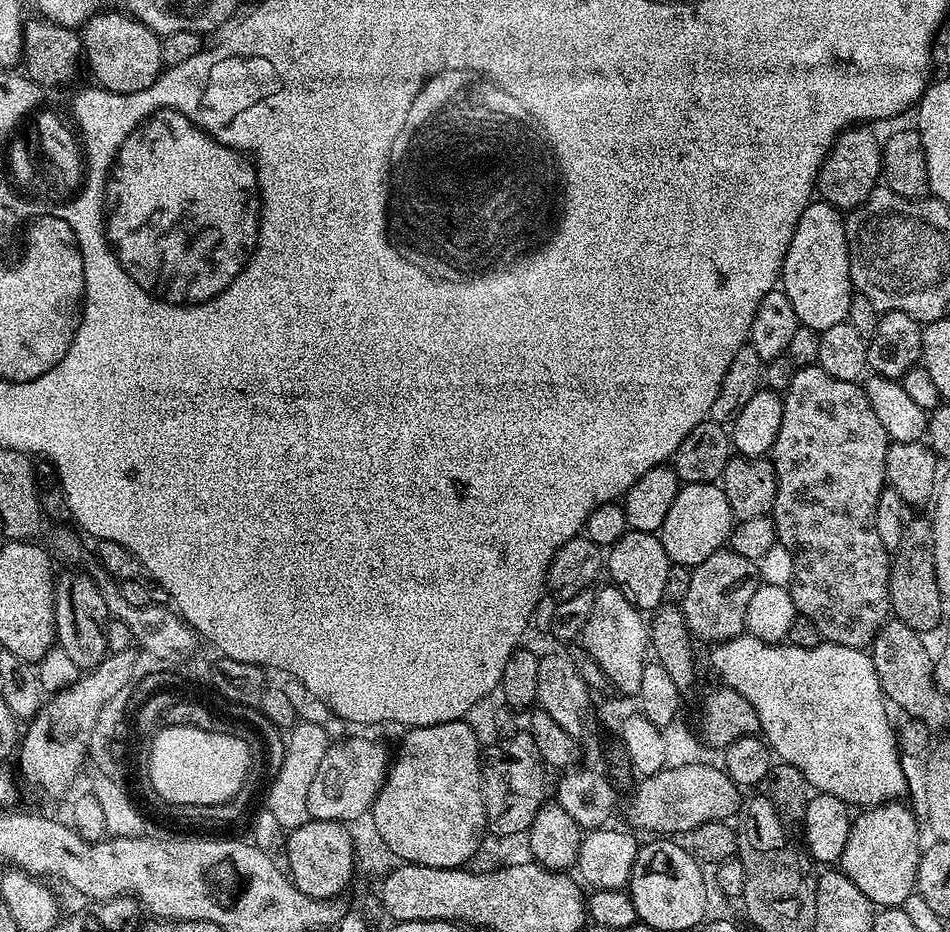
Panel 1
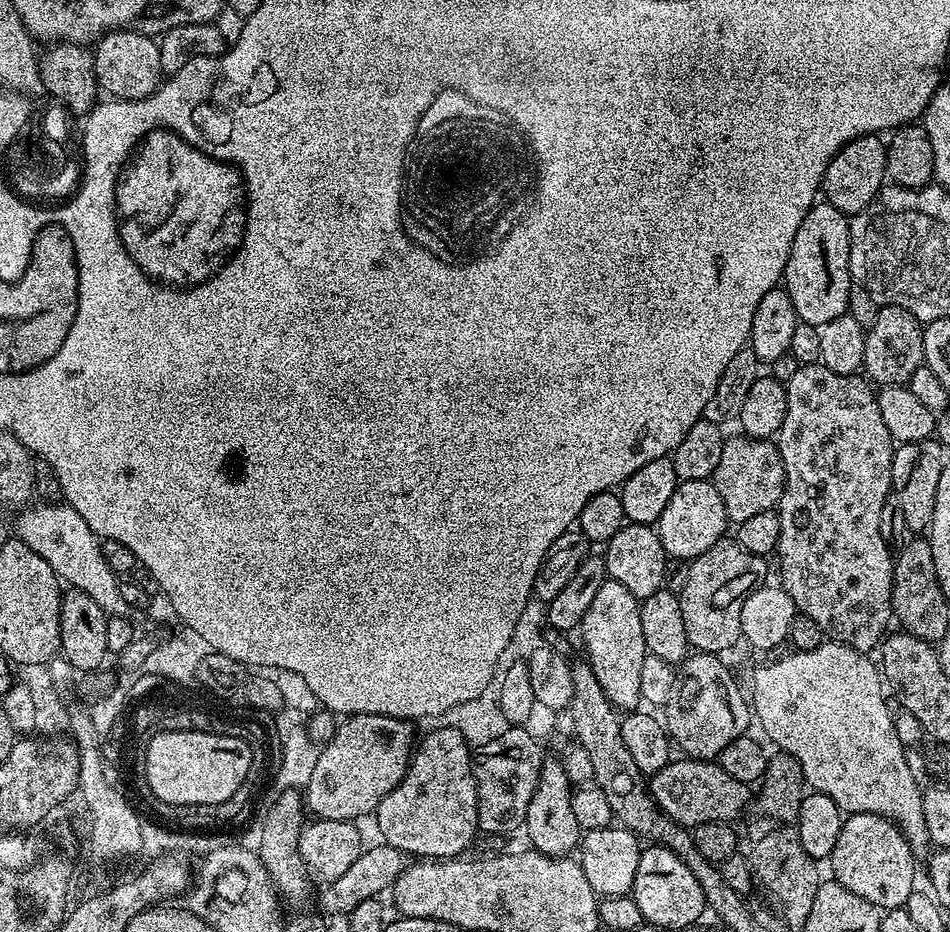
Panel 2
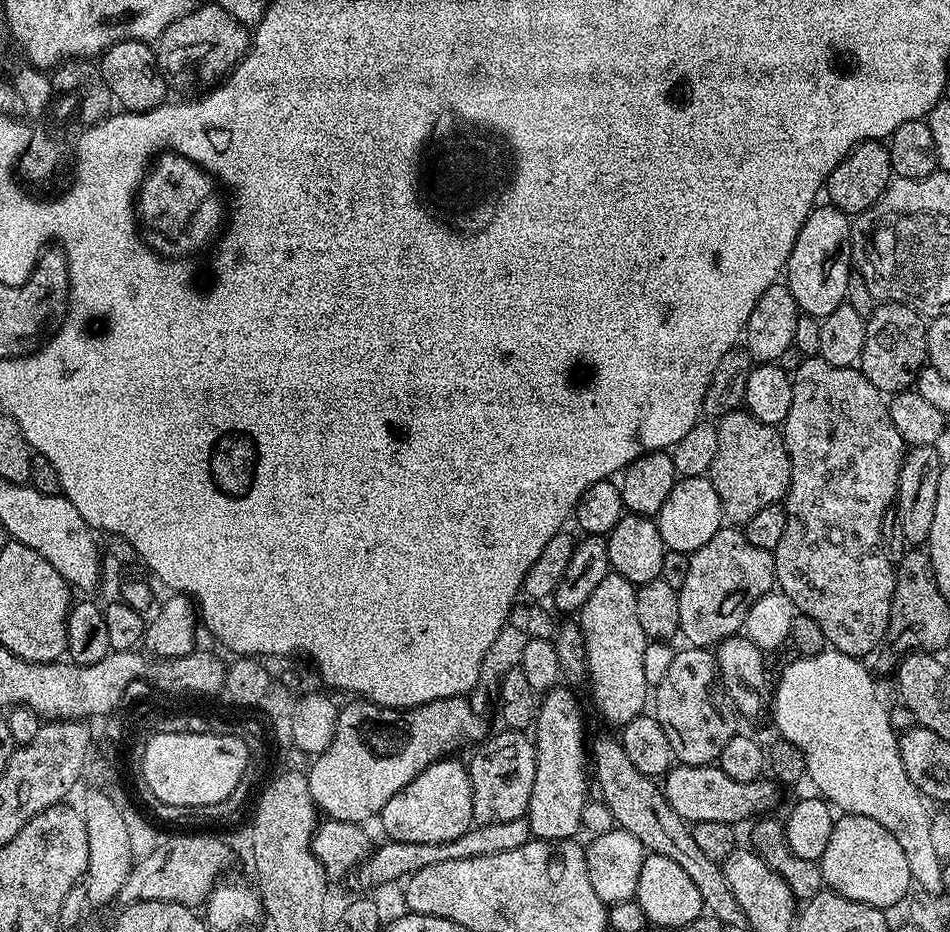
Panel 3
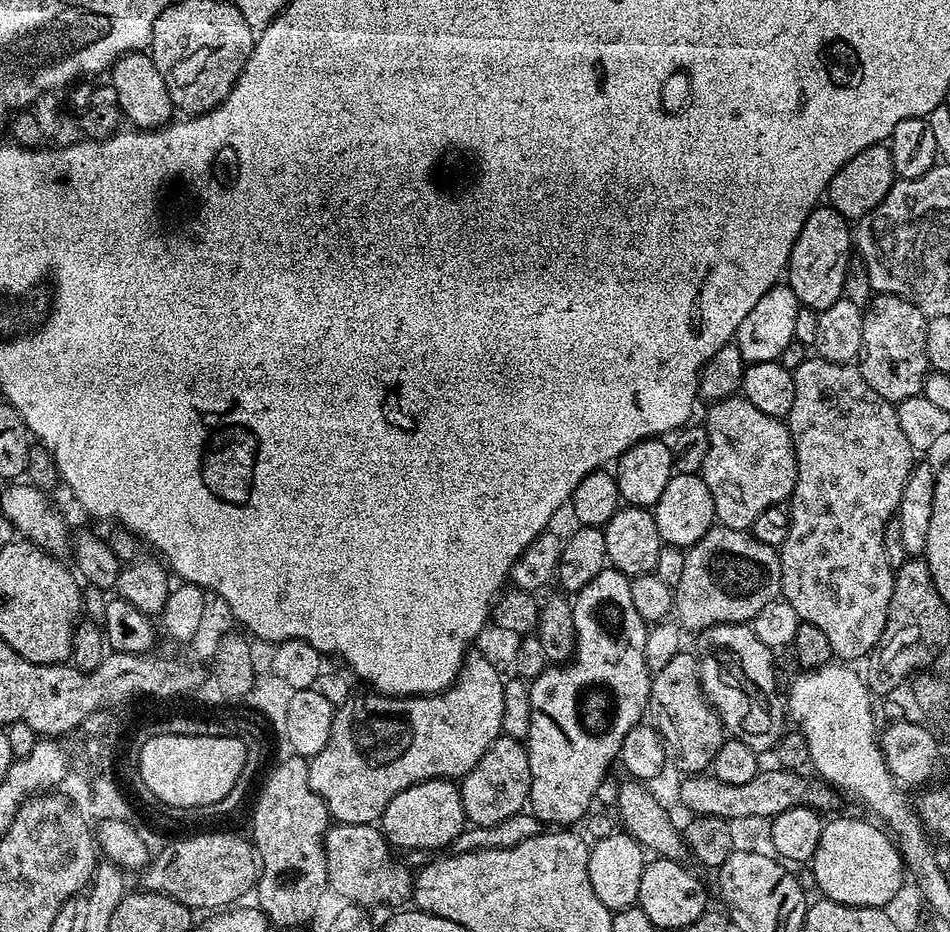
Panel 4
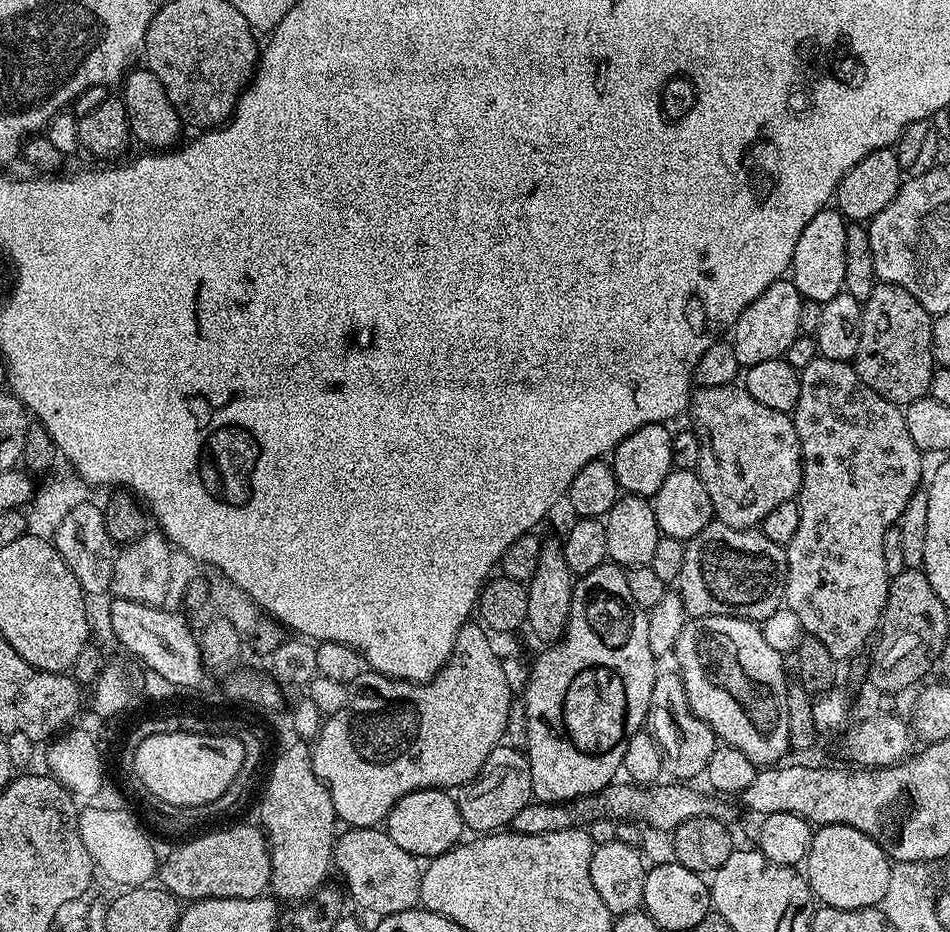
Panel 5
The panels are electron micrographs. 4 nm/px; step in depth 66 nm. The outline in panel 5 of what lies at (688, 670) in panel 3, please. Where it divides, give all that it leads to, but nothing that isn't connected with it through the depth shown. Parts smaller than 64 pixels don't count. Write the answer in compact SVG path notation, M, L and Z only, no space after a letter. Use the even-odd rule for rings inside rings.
M661 671L654 682L654 690L650 690L646 728L664 754L664 772L672 775L669 777L673 781L692 782L695 781L695 776L703 777L710 762L710 754L714 754L718 741L714 730L710 730L702 718L693 714L679 671L671 671Z

